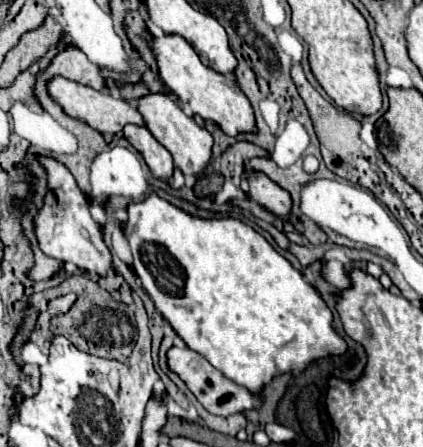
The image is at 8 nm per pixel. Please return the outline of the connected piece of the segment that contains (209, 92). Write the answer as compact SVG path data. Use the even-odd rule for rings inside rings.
M160 37L154 39L152 45L160 51L158 67L160 67L160 77L166 83L166 87L180 99L182 105L186 105L190 111L200 115L206 121L216 123L226 135L236 137L240 133L256 133L256 119L254 119L254 109L248 101L248 97L242 93L238 83L232 77L224 77L206 65L202 65L200 57L196 51L182 39L182 37Z

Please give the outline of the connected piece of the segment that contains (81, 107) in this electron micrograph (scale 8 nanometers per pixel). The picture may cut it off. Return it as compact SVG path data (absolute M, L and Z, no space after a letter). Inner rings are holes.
M56 77L50 85L48 85L48 91L52 93L52 97L64 107L64 111L72 117L80 117L82 121L86 121L90 127L98 129L102 135L120 135L124 125L128 123L134 123L134 125L146 125L144 123L144 117L140 115L140 111L126 103L126 101L120 101L120 99L114 99L110 95L104 95L96 89L90 89L90 87L84 87L84 85L78 85L78 83L72 83L68 79L62 79L62 77Z

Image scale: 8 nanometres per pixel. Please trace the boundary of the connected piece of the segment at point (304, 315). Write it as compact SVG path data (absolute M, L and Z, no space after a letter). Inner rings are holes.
M150 195L146 201L142 203L132 203L128 205L128 223L124 225L124 235L128 237L128 243L132 247L132 255L134 255L134 271L142 281L142 287L148 291L148 295L152 297L156 309L164 315L164 319L172 325L172 329L184 339L184 343L200 353L204 359L208 359L208 363L212 363L226 379L234 381L236 385L246 387L250 393L262 393L270 381L282 373L302 373L306 371L306 367L318 359L324 357L332 357L332 355L342 355L346 353L348 345L346 341L332 329L332 311L328 309L328 305L322 301L320 293L306 283L306 279L302 277L302 273L298 269L294 269L290 265L288 259L284 259L278 251L274 251L274 247L260 235L256 233L252 227L244 225L238 219L196 219L180 209L176 209L174 205L170 205L168 201L160 199L158 195Z

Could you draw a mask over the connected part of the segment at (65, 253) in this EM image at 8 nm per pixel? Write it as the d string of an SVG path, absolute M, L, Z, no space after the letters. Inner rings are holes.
M42 157L42 163L48 171L50 193L46 195L44 209L36 217L36 237L40 249L48 257L72 263L82 271L92 271L100 277L106 277L108 271L112 269L112 255L110 249L104 245L100 227L94 223L90 215L88 199L84 197L84 193L80 193L76 179L72 177L72 173L68 173L68 169L62 163L50 157Z

